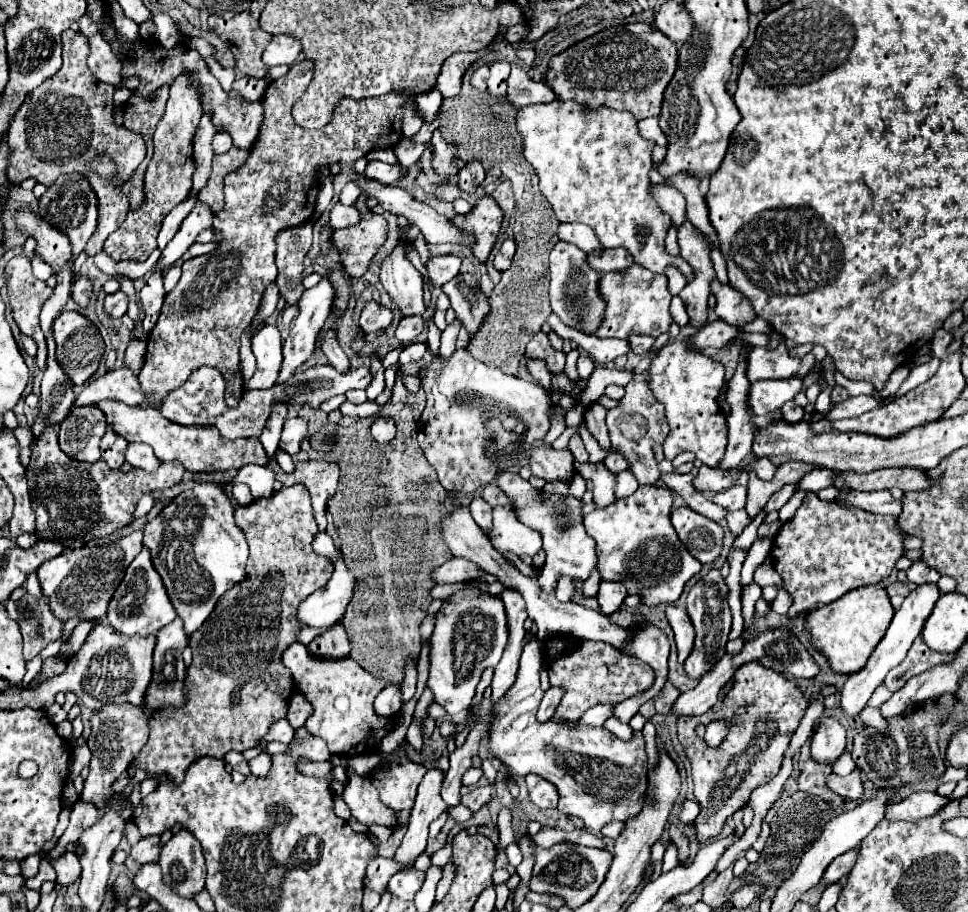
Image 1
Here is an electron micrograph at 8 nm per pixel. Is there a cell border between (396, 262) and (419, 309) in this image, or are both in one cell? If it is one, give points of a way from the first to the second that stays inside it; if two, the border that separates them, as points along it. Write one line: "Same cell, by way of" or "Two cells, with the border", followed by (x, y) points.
Same cell, by way of (404, 289)

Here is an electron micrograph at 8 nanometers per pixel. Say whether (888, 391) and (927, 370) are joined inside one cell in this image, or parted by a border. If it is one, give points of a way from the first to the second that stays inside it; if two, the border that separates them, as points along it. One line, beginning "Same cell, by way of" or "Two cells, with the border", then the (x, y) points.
Two cells, with the border (894, 397), (902, 383), (909, 376), (911, 369)

